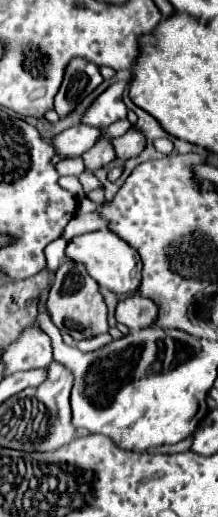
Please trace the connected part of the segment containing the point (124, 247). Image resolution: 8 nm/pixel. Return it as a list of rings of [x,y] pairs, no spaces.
[[[110,229],[92,231],[74,237],[66,247],[66,259],[74,263],[82,263],[88,275],[104,289],[124,295],[124,293],[138,293],[142,281],[142,261],[136,249],[132,249],[124,239],[120,239]]]

